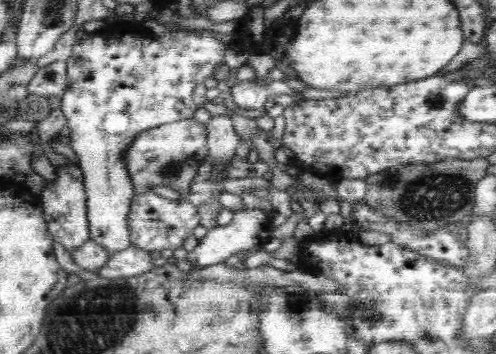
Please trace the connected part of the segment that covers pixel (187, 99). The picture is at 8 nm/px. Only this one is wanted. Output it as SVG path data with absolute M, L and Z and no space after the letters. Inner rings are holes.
M128 22L107 26L86 39L76 39L72 45L72 55L66 61L68 87L62 95L61 110L67 119L66 127L70 129L70 146L76 152L83 171L90 240L110 255L132 246L127 215L136 193L125 164L125 151L141 131L193 118L197 110L192 98L196 85L212 77L218 65L224 65L228 47L218 41L212 31L195 30L190 33L174 31L155 37L141 30L138 24Z

